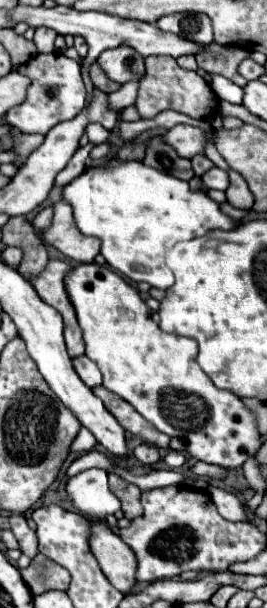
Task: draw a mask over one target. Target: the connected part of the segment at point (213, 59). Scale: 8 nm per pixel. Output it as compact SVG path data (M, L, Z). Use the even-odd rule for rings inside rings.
M208 44L206 52L196 54L196 62L202 70L206 70L208 74L220 74L228 80L232 80L238 86L246 86L248 80L244 80L238 74L238 64L248 56L248 52L244 48L236 48L236 46L218 46L218 44Z

